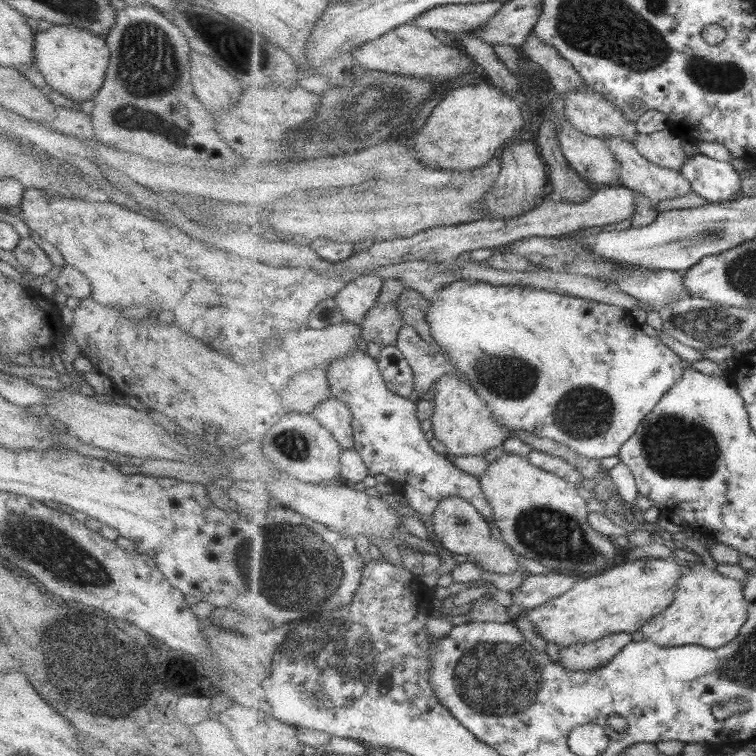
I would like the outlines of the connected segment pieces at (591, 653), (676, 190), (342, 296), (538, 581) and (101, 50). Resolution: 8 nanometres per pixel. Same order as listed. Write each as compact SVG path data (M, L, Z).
M629 633L610 634L595 643L579 643L561 647L560 664L571 670L591 672L600 669L617 657L633 640Z
M607 137L606 143L611 149L614 160L619 165L619 180L618 185L629 187L636 192L640 192L647 196L653 203L658 200L667 200L677 198L677 196L685 196L687 192L691 192L692 184L687 180L687 177L681 174L681 171L673 170L664 166L659 166L650 159L639 154L638 147L632 142L627 142L626 139L619 137Z
M363 275L351 281L336 296L345 321L361 325L378 304L385 280L378 275Z
M567 572L530 575L520 588L512 593L513 604L521 604L526 613L545 604L548 600L563 596L579 581L577 574Z
M51 25L50 28L34 31L33 58L36 70L43 76L47 90L57 90L75 107L90 98L101 86L109 51L104 38L93 36L91 31L73 25Z

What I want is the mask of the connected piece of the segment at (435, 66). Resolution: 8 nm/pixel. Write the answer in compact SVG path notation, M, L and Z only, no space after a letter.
M414 23L400 26L390 33L384 34L378 40L366 42L359 48L352 51L357 65L364 66L368 70L380 70L391 74L411 75L420 79L432 79L440 82L455 80L460 74L466 74L476 70L479 66L474 59L466 52L459 51L459 45L445 46L431 34L431 30L425 30Z

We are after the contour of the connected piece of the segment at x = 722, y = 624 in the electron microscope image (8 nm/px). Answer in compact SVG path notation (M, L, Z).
M687 567L678 582L676 601L641 627L644 640L662 647L699 645L715 650L727 646L749 618L744 587L739 579L722 576L715 568Z

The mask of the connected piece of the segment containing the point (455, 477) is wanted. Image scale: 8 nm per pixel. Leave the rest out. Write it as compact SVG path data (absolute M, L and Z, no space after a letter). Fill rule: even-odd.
M355 349L348 355L334 360L325 366L331 393L346 402L353 411L354 422L354 448L363 457L368 468L369 476L384 474L389 480L397 480L404 485L404 494L409 505L421 515L429 518L435 512L437 505L448 496L458 496L466 499L473 506L478 507L482 515L488 520L494 520L494 507L490 505L485 491L482 489L480 479L474 475L467 474L453 465L453 460L447 453L437 451L427 438L421 428L421 421L417 418L417 402L407 397L394 394L387 387L387 380L380 371L378 359L372 358L368 353Z

